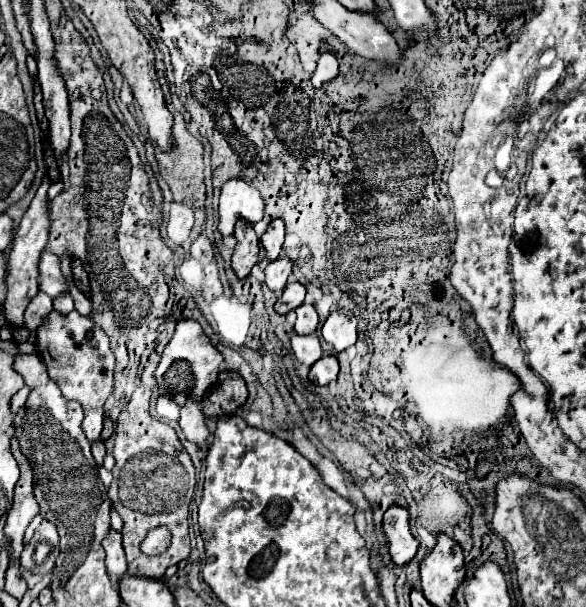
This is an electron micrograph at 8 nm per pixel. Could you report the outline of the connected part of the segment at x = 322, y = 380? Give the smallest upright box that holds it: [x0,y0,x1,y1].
[309,355,339,385]

